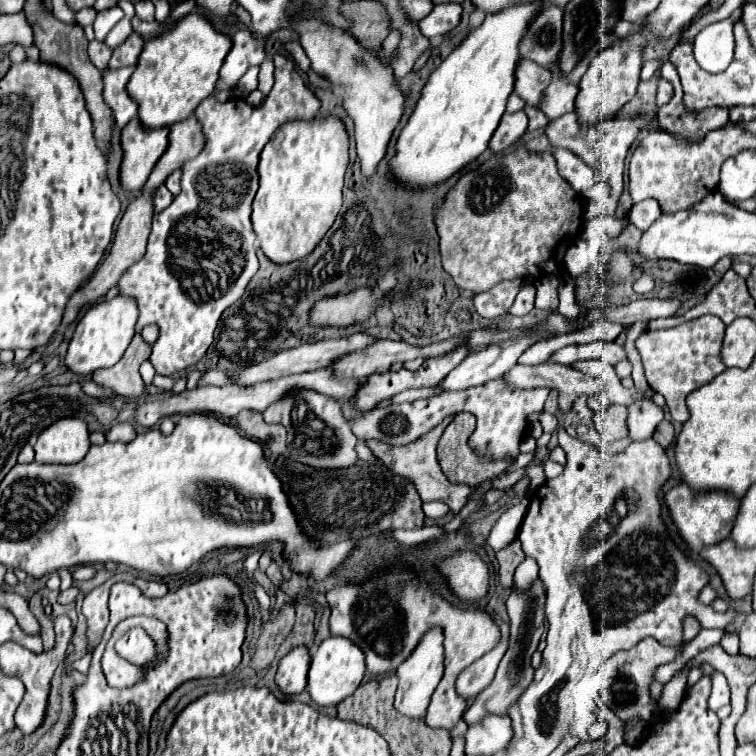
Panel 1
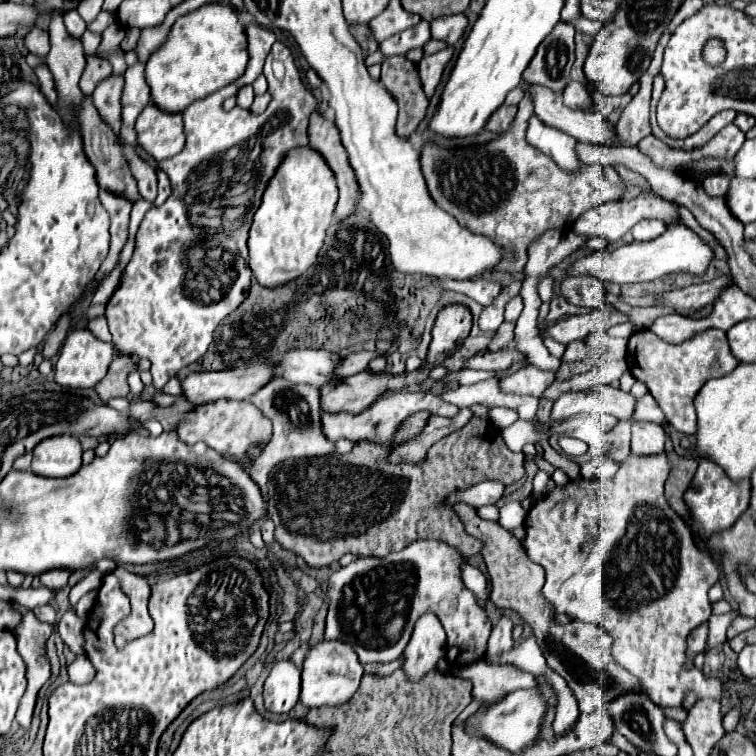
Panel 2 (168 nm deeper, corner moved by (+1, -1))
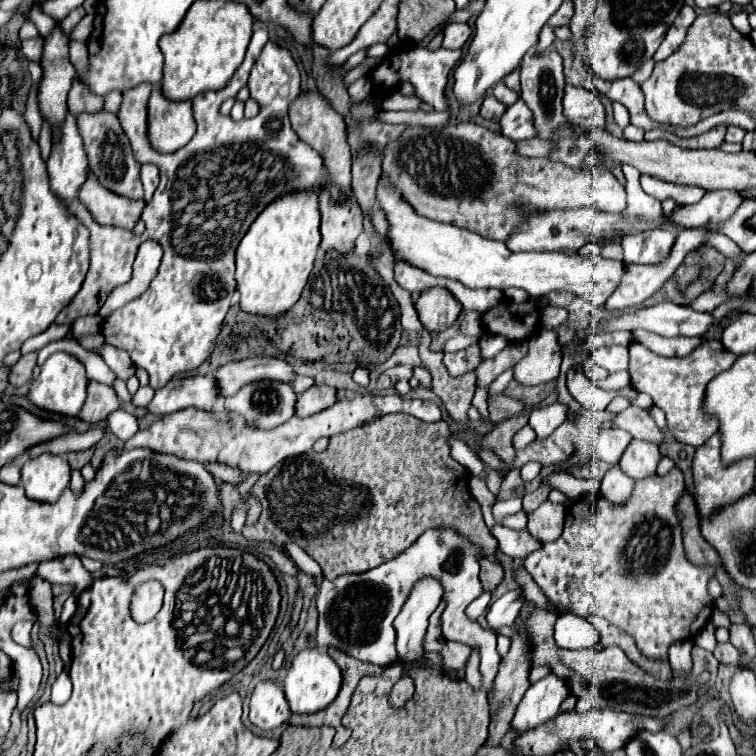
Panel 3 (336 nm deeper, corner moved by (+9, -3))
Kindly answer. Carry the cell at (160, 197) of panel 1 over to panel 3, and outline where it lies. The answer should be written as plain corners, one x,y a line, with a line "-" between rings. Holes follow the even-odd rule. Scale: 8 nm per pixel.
101,108
99,112
83,112
83,116
77,116
79,120
79,130
85,142
85,152
89,158
89,168
99,176
99,182
121,194
127,198
143,198
143,184
139,180
139,172
141,172
141,164
135,160
129,140
125,136
125,132
119,126
119,120
113,112
107,112
105,108

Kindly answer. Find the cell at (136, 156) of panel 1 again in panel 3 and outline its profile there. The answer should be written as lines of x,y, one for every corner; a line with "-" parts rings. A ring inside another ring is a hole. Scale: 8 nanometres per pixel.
157,84
153,86
147,110
147,138
157,152
175,152
195,134
191,102
171,102
163,98

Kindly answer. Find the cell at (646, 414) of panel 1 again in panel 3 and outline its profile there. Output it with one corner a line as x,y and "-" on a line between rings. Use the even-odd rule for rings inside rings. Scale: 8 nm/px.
633,438
631,444
627,446
627,452
623,452
619,466
627,476
637,480
637,478
653,474
657,470
659,458
661,458
661,452
657,444

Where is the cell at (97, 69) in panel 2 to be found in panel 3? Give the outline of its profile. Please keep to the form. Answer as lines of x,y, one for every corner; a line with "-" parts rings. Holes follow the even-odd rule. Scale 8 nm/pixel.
79,76
75,78
75,82
71,84
71,92
67,96
67,106
69,112
79,116
81,112
97,112
103,108
103,98
95,96
93,92
87,92
87,84
83,84
83,80
79,80

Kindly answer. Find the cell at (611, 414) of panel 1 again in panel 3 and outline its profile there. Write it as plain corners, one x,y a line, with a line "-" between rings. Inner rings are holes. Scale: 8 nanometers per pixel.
615,464
607,470
603,482
601,482
601,494
611,502
625,502
633,490
633,480
621,472
621,468

